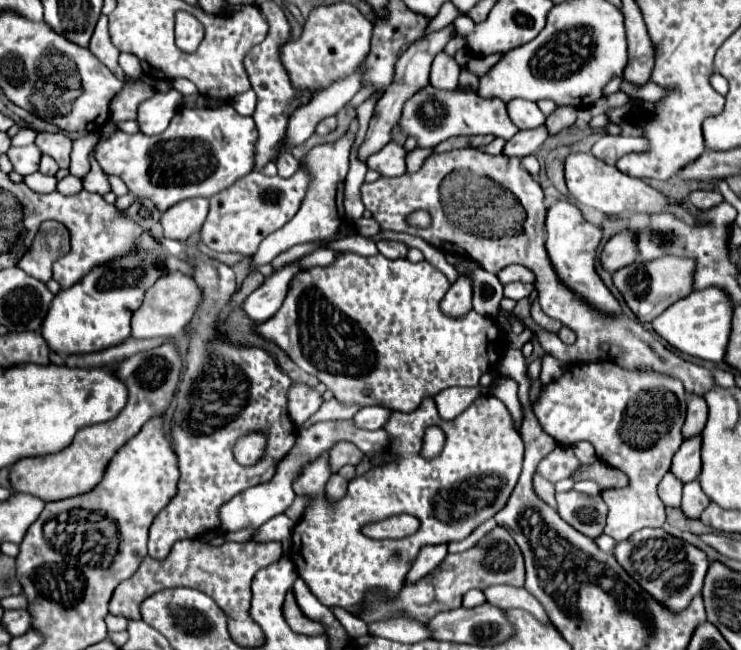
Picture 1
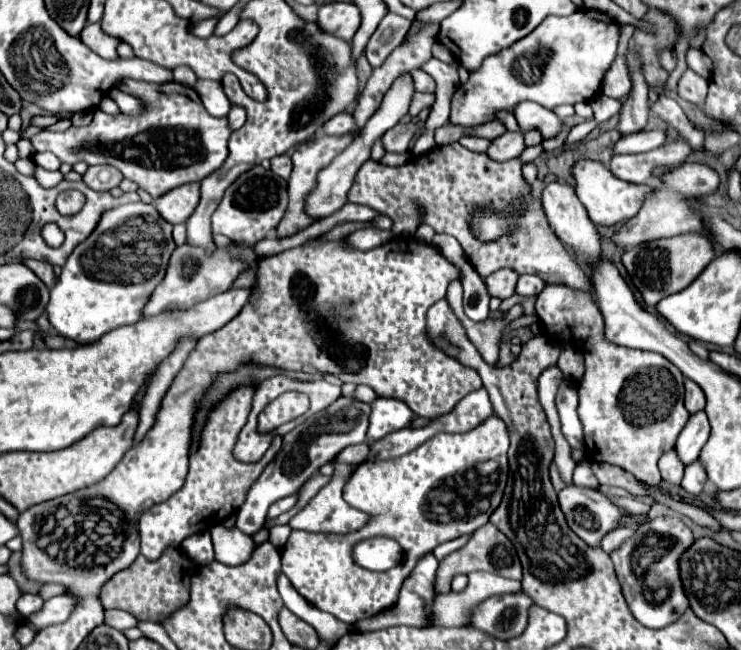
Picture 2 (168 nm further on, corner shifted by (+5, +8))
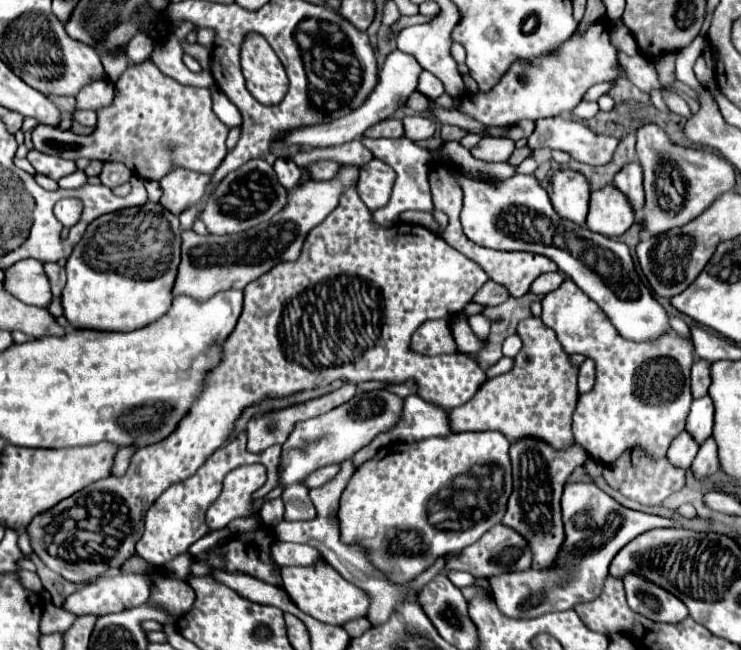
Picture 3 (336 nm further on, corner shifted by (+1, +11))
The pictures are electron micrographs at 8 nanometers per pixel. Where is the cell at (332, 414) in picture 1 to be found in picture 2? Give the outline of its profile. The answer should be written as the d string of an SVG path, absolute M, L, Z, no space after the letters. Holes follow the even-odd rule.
M359 385L353 397L355 397L355 399L361 399L363 403L373 403L373 401L375 401L379 395L377 395L377 393L375 393L371 387L367 387L367 385Z

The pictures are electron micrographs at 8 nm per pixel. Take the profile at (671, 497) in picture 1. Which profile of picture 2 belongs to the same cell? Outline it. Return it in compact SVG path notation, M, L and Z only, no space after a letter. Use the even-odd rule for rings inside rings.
M675 449L667 451L667 453L659 459L661 477L663 477L665 481L673 483L673 485L679 485L679 483L681 483L681 479L683 479L683 469L685 469L685 465L683 465L683 461L679 459L679 455L677 455Z

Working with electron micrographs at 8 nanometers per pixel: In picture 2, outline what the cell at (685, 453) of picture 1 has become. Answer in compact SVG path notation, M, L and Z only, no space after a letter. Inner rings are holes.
M705 411L693 413L689 423L683 427L683 431L677 439L677 445L675 445L681 461L685 465L693 463L693 459L699 457L699 451L707 439L709 439L709 421L707 421Z

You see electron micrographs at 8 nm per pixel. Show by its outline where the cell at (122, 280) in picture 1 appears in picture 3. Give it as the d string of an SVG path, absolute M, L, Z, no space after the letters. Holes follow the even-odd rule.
M157 202L123 208L93 220L67 260L67 286L59 298L63 316L75 330L129 332L159 320L171 306L171 288L177 276L181 254L179 218Z

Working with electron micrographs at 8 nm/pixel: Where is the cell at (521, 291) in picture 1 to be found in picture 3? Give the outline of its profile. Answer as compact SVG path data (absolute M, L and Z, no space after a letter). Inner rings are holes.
M545 272L545 274L537 276L537 280L533 280L529 292L531 294L547 294L547 292L555 290L561 282L563 282L563 276L559 272Z

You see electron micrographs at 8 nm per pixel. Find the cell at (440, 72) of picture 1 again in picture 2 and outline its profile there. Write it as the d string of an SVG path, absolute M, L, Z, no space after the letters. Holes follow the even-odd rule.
M413 69L411 79L413 79L415 91L419 91L419 93L435 93L435 79L431 75L427 75L425 71Z

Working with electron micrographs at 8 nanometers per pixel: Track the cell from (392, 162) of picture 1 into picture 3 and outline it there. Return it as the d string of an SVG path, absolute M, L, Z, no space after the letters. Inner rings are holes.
M415 114L415 116L407 116L403 118L403 126L405 126L405 136L413 142L419 142L419 140L427 140L435 134L437 126L435 122L431 122L427 116L421 116L421 114Z

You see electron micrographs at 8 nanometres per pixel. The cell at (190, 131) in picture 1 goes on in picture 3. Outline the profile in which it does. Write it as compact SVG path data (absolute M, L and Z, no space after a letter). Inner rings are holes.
M145 60L141 64L131 64L121 78L117 80L117 94L115 102L109 108L97 110L97 126L93 134L79 136L71 130L61 130L53 126L39 124L33 130L33 146L39 152L77 160L77 158L87 158L87 160L101 160L101 162L121 162L125 164L135 176L141 176L143 180L161 180L165 174L169 174L173 168L187 168L195 170L201 174L213 174L221 160L227 154L225 138L229 132L229 126L225 126L211 110L211 94L207 88L197 88L197 86L185 86L179 84L177 80L165 76L155 68L151 60Z

